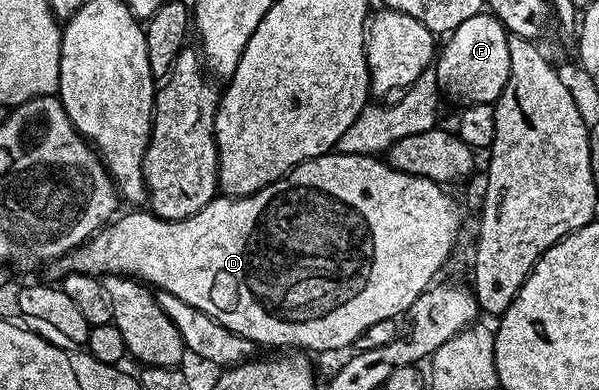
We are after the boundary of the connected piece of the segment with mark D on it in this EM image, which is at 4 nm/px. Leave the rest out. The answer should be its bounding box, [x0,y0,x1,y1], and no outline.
[49,152,459,350]

